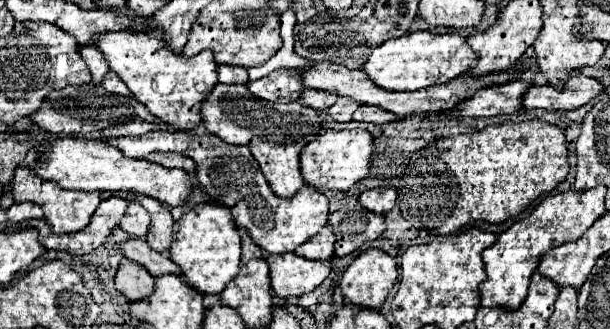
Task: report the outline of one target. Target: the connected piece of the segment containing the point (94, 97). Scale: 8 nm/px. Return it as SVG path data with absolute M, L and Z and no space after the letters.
M93 83L81 85L81 87L65 87L61 91L51 91L49 99L45 99L45 103L41 105L41 111L37 111L37 115L33 115L31 119L41 129L47 129L57 135L89 135L93 131L103 131L105 127L113 127L133 119L167 127L163 121L155 119L143 103L135 99L125 99L121 103L119 95L107 95L99 85L93 85Z

